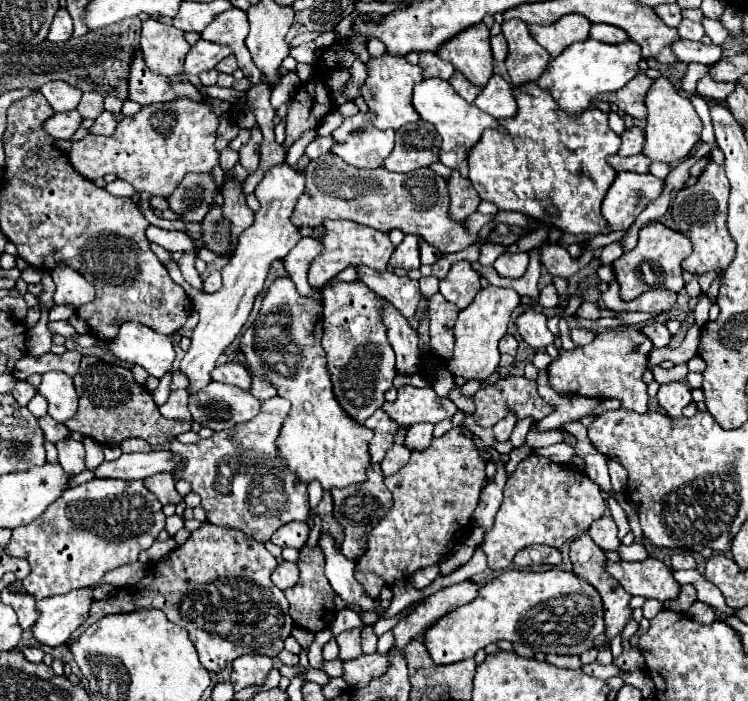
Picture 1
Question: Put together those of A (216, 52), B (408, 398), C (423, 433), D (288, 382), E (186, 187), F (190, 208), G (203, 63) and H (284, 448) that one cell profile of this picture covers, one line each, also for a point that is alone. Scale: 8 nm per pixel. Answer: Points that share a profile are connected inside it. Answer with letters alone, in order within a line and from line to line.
A G
B
C
D H
E F

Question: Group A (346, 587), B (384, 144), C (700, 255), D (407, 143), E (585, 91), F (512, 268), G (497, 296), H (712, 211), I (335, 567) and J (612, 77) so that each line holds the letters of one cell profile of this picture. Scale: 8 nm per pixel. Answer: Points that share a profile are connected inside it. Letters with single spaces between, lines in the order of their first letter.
A I
B
C H
D
E J
F
G

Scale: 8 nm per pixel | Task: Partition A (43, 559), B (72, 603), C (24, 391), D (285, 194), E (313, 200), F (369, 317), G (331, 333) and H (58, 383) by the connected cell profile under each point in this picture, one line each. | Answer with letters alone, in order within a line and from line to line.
A
B
C
D
E
F G
H

